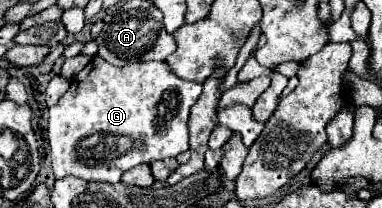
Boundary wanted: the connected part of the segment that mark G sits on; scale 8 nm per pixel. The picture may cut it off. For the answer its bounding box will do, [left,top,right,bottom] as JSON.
[49,55,203,183]

